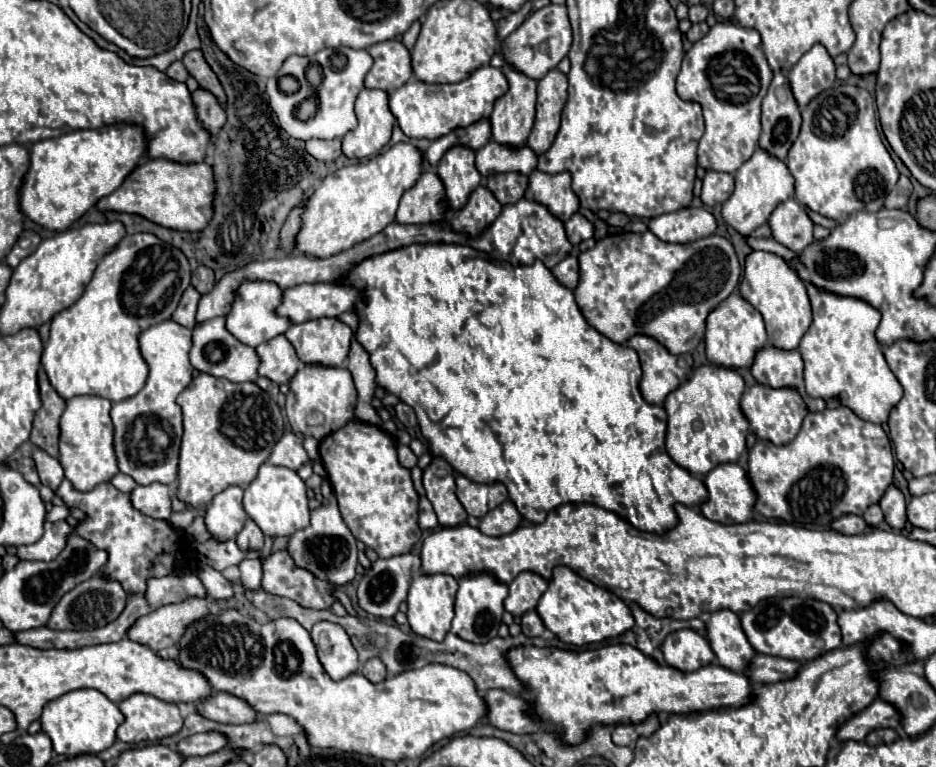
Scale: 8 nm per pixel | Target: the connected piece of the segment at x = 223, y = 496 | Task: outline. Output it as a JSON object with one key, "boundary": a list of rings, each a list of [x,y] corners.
{"boundary":[[[227,487],[217,493],[205,511],[205,527],[217,541],[235,539],[247,521],[243,509],[243,489]]]}

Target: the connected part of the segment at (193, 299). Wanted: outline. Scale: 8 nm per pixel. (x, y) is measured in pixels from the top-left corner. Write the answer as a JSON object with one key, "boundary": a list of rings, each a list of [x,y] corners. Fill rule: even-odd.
{"boundary":[[[189,285],[187,291],[183,293],[183,297],[181,297],[181,303],[179,303],[177,311],[173,313],[173,319],[177,323],[181,323],[183,327],[193,329],[195,327],[195,313],[197,313],[199,299],[201,299],[201,295],[197,293],[197,289],[193,285]]]}

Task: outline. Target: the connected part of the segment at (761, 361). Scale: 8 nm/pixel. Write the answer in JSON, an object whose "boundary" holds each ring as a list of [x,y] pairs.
{"boundary":[[[771,345],[761,349],[751,367],[753,377],[773,389],[795,389],[809,411],[823,411],[825,401],[809,397],[803,389],[803,359],[799,351],[781,351]]]}

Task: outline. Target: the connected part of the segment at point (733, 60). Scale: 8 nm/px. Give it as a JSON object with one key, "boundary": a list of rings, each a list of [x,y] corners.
{"boundary":[[[731,21],[715,23],[705,37],[693,43],[677,75],[677,93],[703,107],[705,133],[697,149],[699,167],[735,173],[751,157],[761,135],[761,101],[771,79],[773,71],[761,51],[761,39],[755,29],[745,29]]]}

